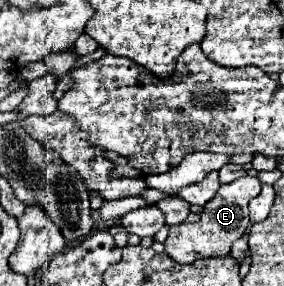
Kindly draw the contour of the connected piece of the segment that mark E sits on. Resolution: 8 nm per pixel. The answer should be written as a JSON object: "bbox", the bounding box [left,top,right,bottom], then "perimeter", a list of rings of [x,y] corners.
{"bbox":[164,176,260,264],"perimeter":[[[242,176],[232,184],[220,186],[216,196],[204,206],[198,218],[190,218],[178,226],[170,226],[170,234],[164,242],[166,252],[180,264],[192,264],[194,260],[208,256],[226,256],[232,242],[248,232],[248,202],[260,194],[260,188],[260,180],[250,176]]]}

